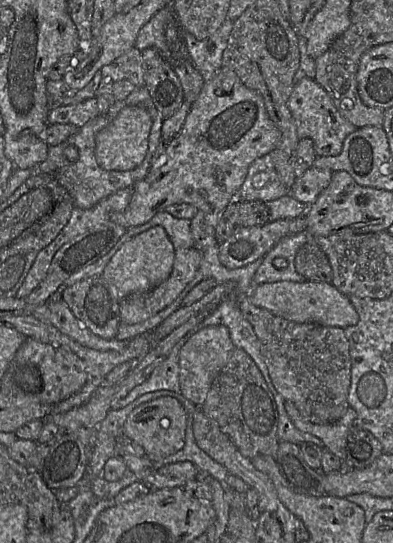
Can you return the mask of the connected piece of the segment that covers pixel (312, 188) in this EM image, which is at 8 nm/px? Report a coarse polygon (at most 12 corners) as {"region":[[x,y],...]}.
{"region":[[309,168],[289,194],[313,204],[331,182],[329,169]]}

